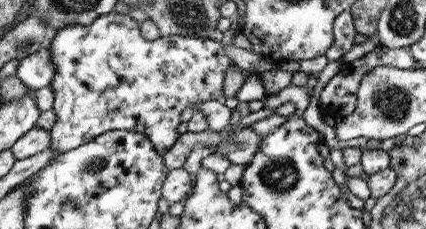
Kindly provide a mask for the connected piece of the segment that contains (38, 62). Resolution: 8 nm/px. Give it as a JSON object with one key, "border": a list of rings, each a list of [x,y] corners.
{"border":[[[41,47],[36,53],[19,61],[16,73],[23,80],[27,89],[37,90],[51,84],[55,73],[57,73],[51,56],[49,48]]]}

